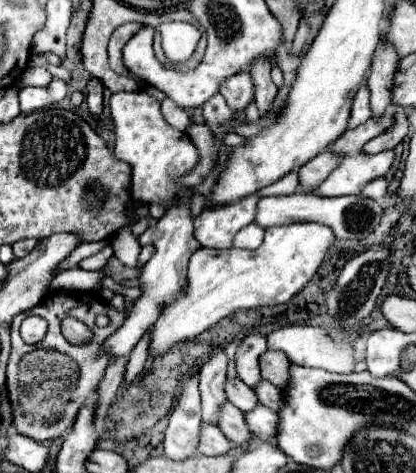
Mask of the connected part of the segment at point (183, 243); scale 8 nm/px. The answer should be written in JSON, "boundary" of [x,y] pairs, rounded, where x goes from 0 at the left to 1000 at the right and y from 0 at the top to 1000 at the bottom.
{"boundary":[[[425,425],[421,433],[411,433],[397,446],[397,455],[377,467],[377,476],[358,480],[334,501],[334,510],[368,514],[377,531],[353,552],[353,560],[339,569],[339,586],[334,586],[339,624],[320,636],[320,649],[300,666],[296,687],[272,708],[262,708],[262,717],[252,717],[252,725],[243,734],[243,742],[252,742],[267,759],[310,755],[310,746],[334,725],[334,717],[368,696],[373,679],[387,666],[392,645],[421,636],[430,624],[445,619],[445,607],[450,607],[450,556],[454,556],[454,543],[464,539],[464,531],[478,526],[478,514],[464,501],[464,459],[459,459],[454,433],[445,425]]]}

